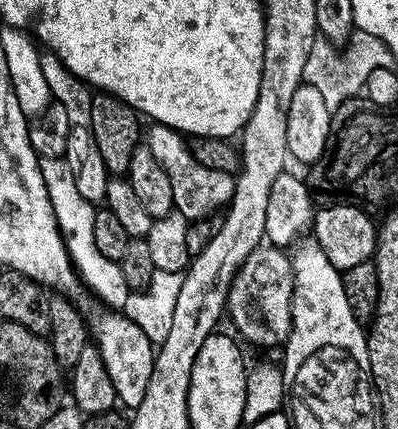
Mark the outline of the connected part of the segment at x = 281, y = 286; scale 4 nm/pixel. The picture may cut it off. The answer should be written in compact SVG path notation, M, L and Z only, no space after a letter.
M262 245L254 249L238 269L229 287L227 319L233 322L232 330L242 340L257 347L280 348L289 338L291 305L293 304L293 266L282 248Z

